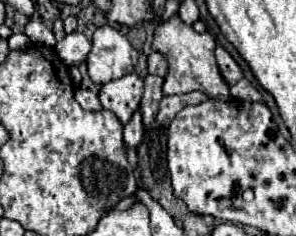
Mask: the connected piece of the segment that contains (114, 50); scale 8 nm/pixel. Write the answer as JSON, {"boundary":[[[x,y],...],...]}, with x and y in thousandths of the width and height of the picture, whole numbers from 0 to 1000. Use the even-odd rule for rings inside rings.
{"boundary":[[[341,110],[321,127],[307,169],[307,220],[294,229],[294,314],[321,356],[361,356],[443,314],[463,280],[463,246],[470,229],[402,127],[375,110]]]}

